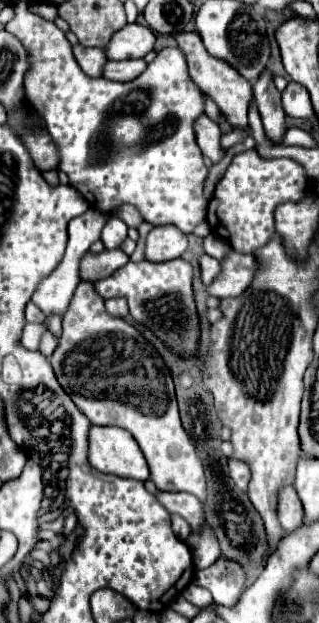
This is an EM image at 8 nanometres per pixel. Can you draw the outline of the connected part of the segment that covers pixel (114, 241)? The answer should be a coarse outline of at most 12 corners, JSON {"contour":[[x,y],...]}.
{"contour":[[110,218],[101,232],[105,249],[115,249],[127,237],[127,225]]}

